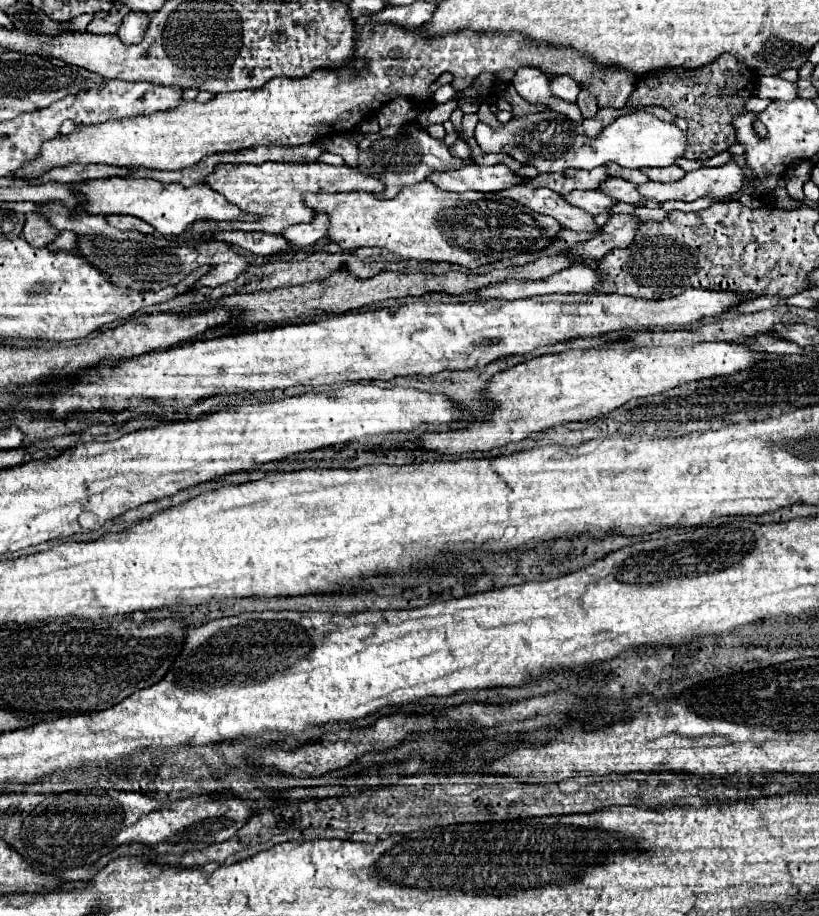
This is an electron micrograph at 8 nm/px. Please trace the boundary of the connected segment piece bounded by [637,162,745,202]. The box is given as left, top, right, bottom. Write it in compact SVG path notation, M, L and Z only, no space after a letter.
M727 162L717 168L699 168L695 172L687 172L683 180L677 180L673 184L661 184L661 182L645 182L637 186L637 190L645 198L653 198L659 202L665 200L685 200L693 202L697 198L709 196L709 198L725 198L743 188L743 168L735 162Z

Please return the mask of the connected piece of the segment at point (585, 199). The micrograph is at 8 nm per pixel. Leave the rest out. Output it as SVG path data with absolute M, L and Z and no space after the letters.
M575 190L571 194L565 196L569 204L583 208L585 212L597 216L597 214L611 214L611 206L617 204L615 198L611 198L609 194L601 194L601 190L589 190L589 192L581 192Z

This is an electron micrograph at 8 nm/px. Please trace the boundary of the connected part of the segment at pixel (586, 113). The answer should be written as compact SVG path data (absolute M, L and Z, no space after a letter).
M581 88L576 103L581 110L581 114L583 114L583 118L593 118L599 110L597 98L593 98L593 94L589 94L587 88Z

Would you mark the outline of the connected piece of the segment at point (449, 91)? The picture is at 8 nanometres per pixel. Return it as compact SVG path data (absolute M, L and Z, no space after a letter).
M445 84L443 88L439 88L433 96L431 96L431 102L435 104L435 102L447 102L447 100L451 100L451 98L455 98L457 96L457 92L455 92L455 88L451 86L451 84Z

